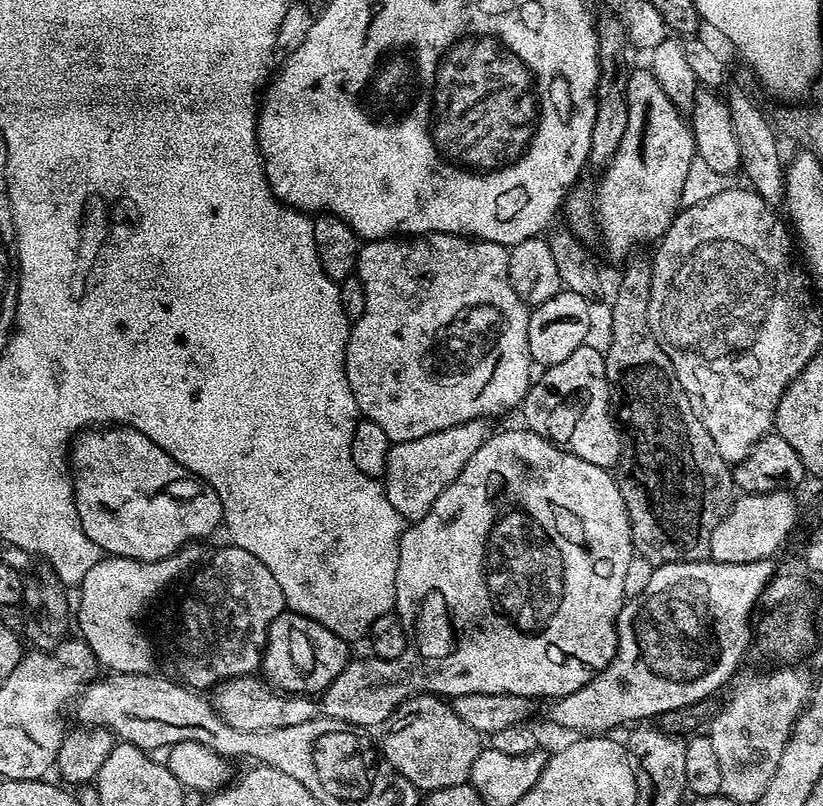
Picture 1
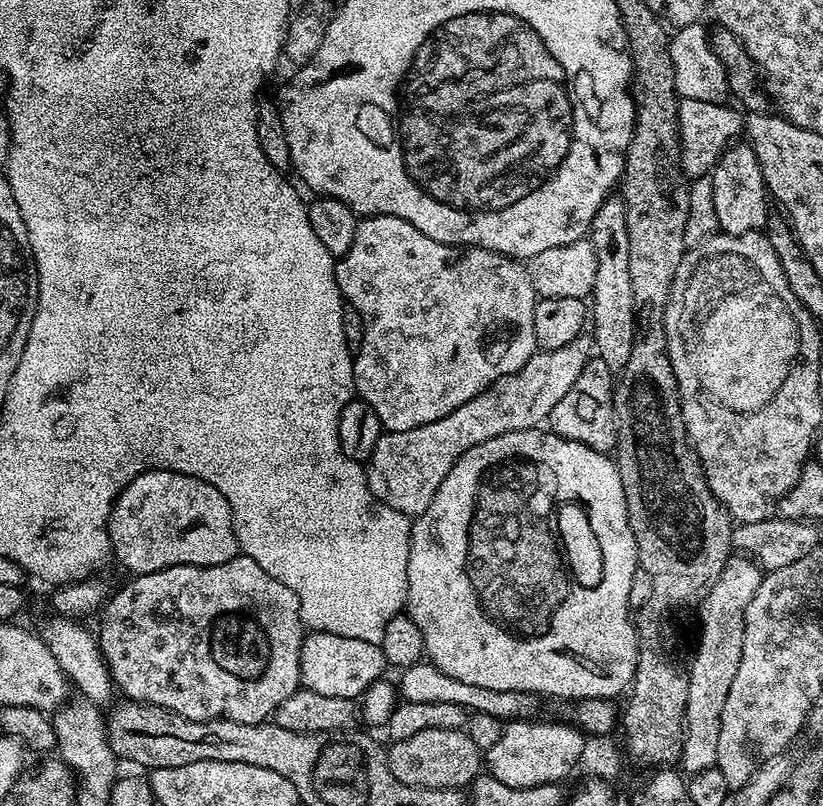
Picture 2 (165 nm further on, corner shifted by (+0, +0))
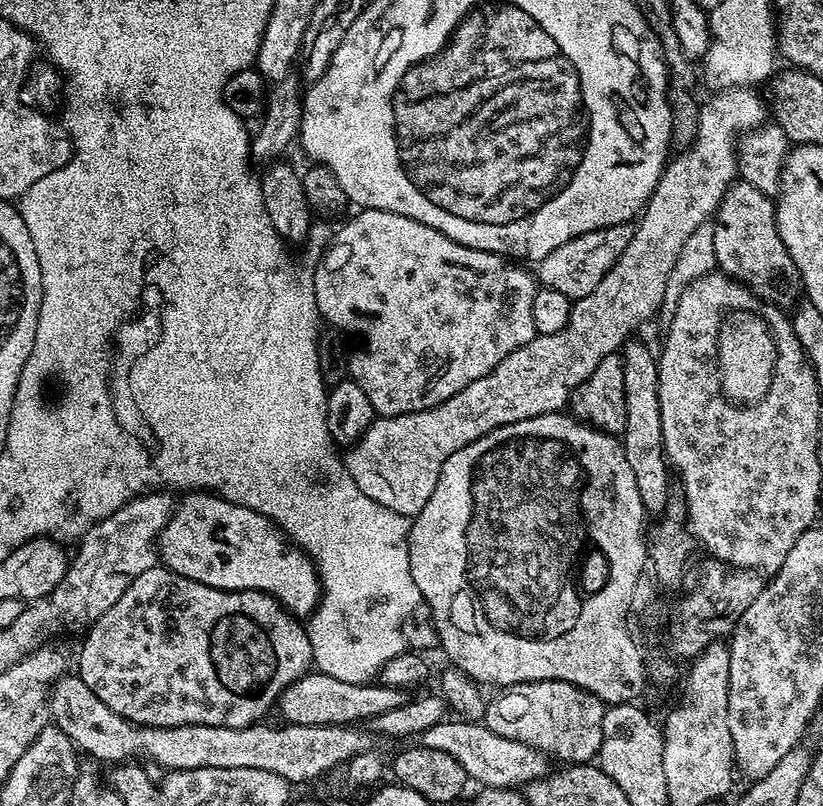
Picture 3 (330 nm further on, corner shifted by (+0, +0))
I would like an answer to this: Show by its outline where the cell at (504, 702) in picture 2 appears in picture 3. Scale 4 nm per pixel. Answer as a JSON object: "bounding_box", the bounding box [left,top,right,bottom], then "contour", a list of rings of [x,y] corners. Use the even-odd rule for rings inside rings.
{"bounding_box":[278,670,410,726],"contour":[[[315,670],[300,676],[281,694],[278,701],[281,721],[298,726],[318,726],[319,724],[348,724],[366,722],[378,714],[386,714],[386,710],[394,710],[410,699],[403,688],[391,688],[383,682],[351,684],[338,682],[338,678],[330,678]]]}

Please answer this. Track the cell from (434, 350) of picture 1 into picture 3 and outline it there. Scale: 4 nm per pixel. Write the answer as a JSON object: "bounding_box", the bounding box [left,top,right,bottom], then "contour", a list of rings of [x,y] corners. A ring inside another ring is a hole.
{"bounding_box":[312,208,538,417],"contour":[[[365,208],[355,214],[357,216],[350,217],[337,230],[336,236],[334,232],[328,247],[323,249],[320,259],[315,261],[312,289],[323,323],[333,324],[331,327],[341,333],[348,332],[349,338],[352,339],[352,350],[350,346],[350,351],[346,356],[348,371],[351,379],[356,380],[358,386],[362,386],[362,390],[366,390],[366,398],[370,398],[370,406],[374,406],[377,417],[421,412],[454,398],[454,394],[466,390],[470,382],[478,382],[478,378],[486,378],[490,370],[494,370],[494,366],[498,366],[498,362],[506,358],[506,354],[514,354],[514,350],[526,346],[537,336],[534,330],[534,314],[530,314],[530,310],[534,306],[534,294],[538,284],[533,273],[531,276],[524,269],[527,267],[498,256],[495,252],[483,252],[462,246],[446,238],[446,234],[425,224],[414,222],[414,218],[406,218],[402,214],[394,214],[377,208]]]}

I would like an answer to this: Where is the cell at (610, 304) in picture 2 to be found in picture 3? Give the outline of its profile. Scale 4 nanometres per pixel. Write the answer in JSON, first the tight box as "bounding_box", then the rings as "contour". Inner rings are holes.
{"bounding_box":[622,338,670,514],"contour":[[[637,338],[629,339],[622,349],[624,365],[622,366],[622,383],[626,388],[626,426],[622,433],[622,443],[626,462],[630,462],[630,470],[634,470],[634,482],[638,482],[638,494],[642,498],[645,513],[660,514],[670,502],[668,497],[668,472],[670,465],[662,447],[662,414],[658,390],[657,357]]]}

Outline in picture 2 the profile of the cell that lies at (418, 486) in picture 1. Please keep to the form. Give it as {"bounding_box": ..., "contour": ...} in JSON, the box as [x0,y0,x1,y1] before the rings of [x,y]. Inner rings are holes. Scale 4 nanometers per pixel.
{"bounding_box":[366,335,594,518],"contour":[[[587,335],[549,352],[538,350],[514,374],[498,378],[482,394],[458,406],[438,422],[426,422],[414,430],[385,431],[378,438],[372,456],[366,462],[368,485],[376,498],[386,506],[406,514],[409,518],[421,516],[434,502],[438,486],[450,470],[474,446],[507,432],[521,432],[527,428],[540,428],[548,415],[558,406],[558,398],[570,390],[594,352],[594,344]]]}

